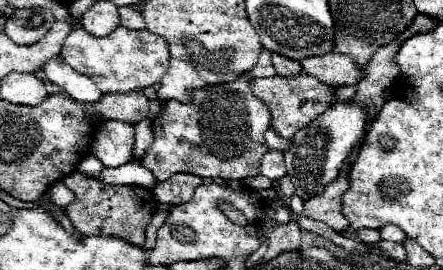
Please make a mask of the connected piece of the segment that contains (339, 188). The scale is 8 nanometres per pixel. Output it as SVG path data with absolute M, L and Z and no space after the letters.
M345 164L341 174L337 176L337 180L331 182L321 196L315 196L305 202L303 216L311 218L311 220L321 220L337 232L347 230L349 224L341 214L341 196L347 190L347 170L349 170L349 166Z

